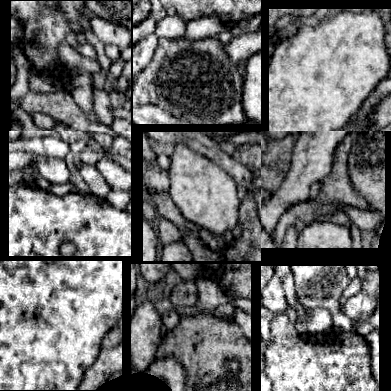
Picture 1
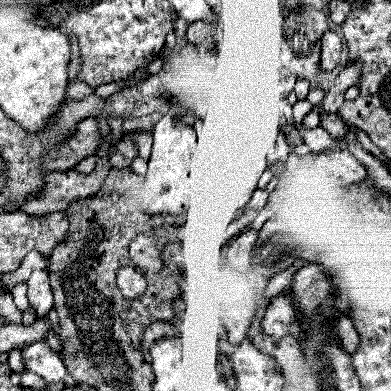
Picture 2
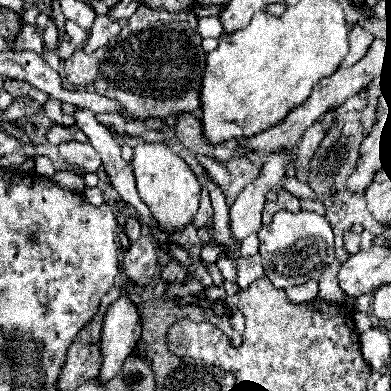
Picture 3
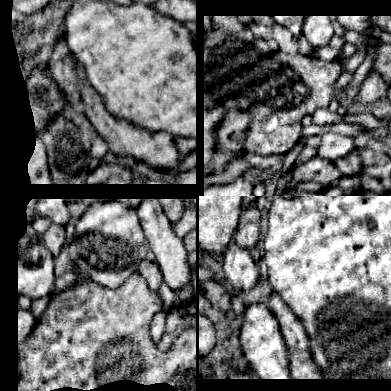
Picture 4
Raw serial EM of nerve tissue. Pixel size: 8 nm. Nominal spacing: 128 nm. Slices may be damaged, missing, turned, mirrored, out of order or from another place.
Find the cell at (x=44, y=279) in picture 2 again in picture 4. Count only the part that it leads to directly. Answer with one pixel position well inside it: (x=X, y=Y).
(x=108, y=244)

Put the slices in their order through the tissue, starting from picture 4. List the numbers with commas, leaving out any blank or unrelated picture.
4, 3, 1, 2

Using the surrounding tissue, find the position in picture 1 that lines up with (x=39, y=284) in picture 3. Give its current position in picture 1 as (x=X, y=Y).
(x=55, y=300)

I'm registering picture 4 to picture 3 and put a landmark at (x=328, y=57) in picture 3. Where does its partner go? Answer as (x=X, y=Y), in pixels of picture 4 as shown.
(x=64, y=36)

